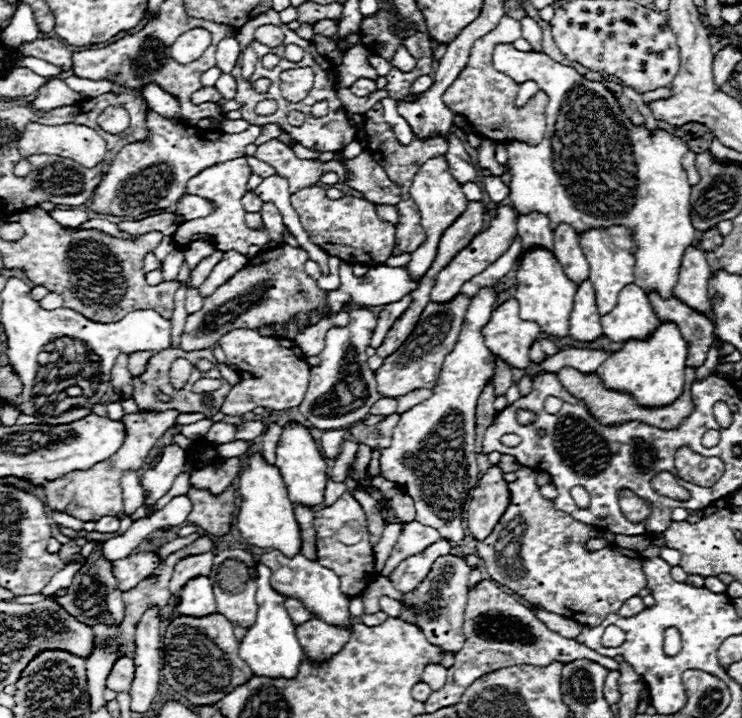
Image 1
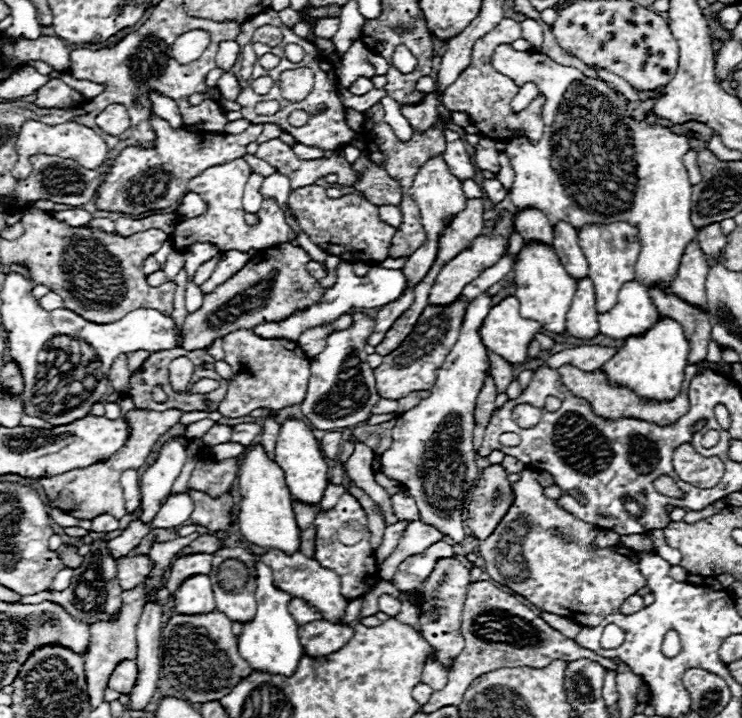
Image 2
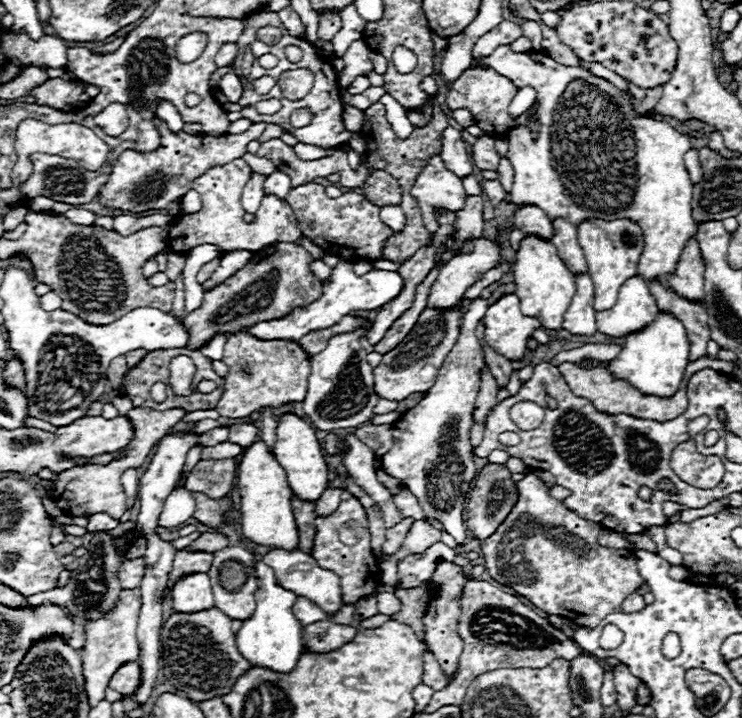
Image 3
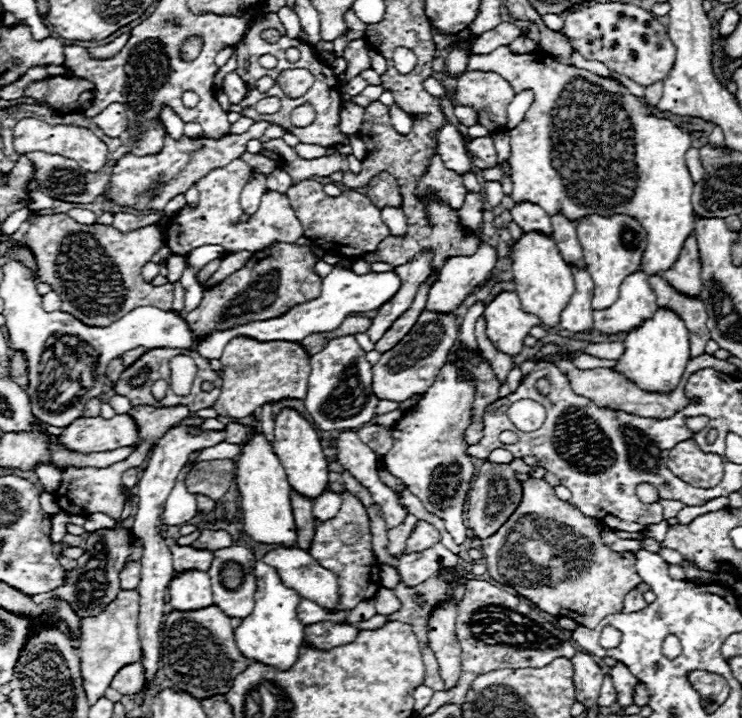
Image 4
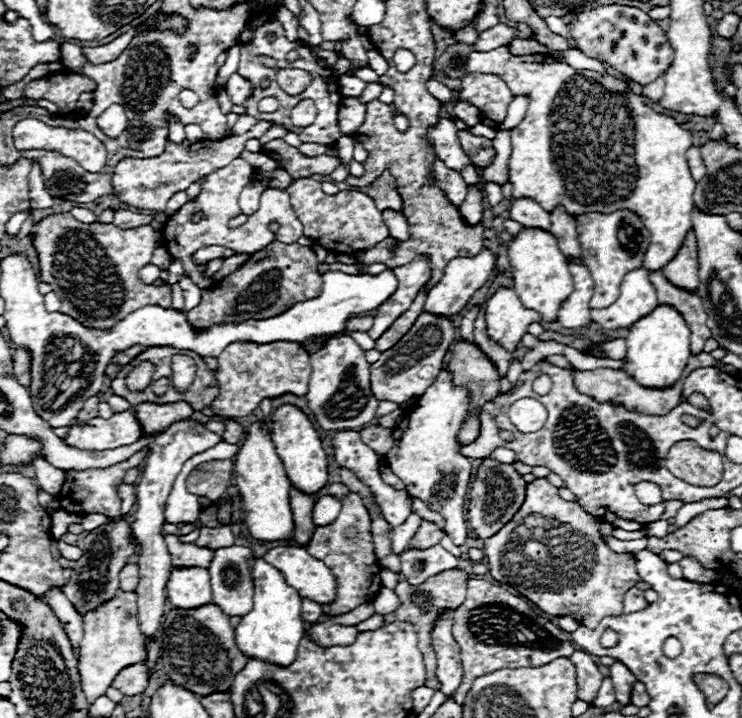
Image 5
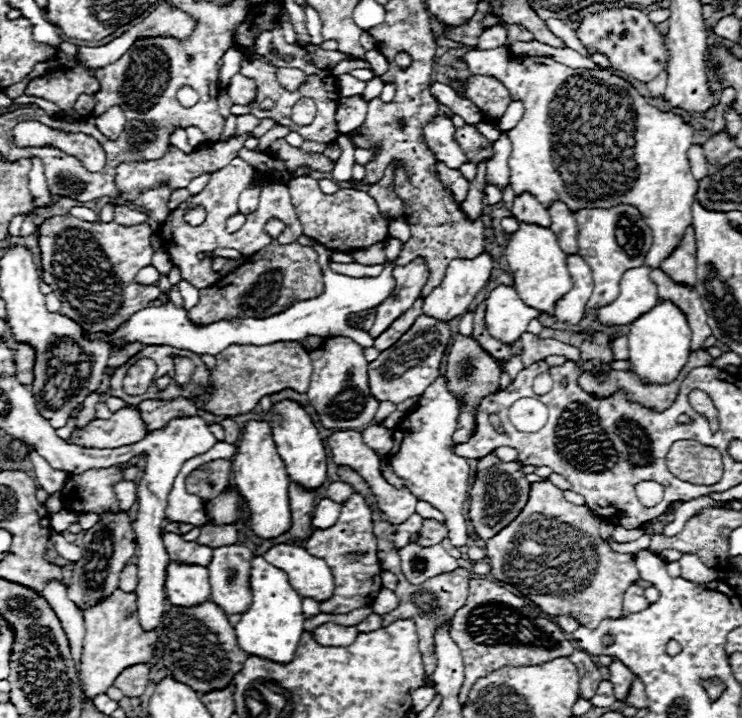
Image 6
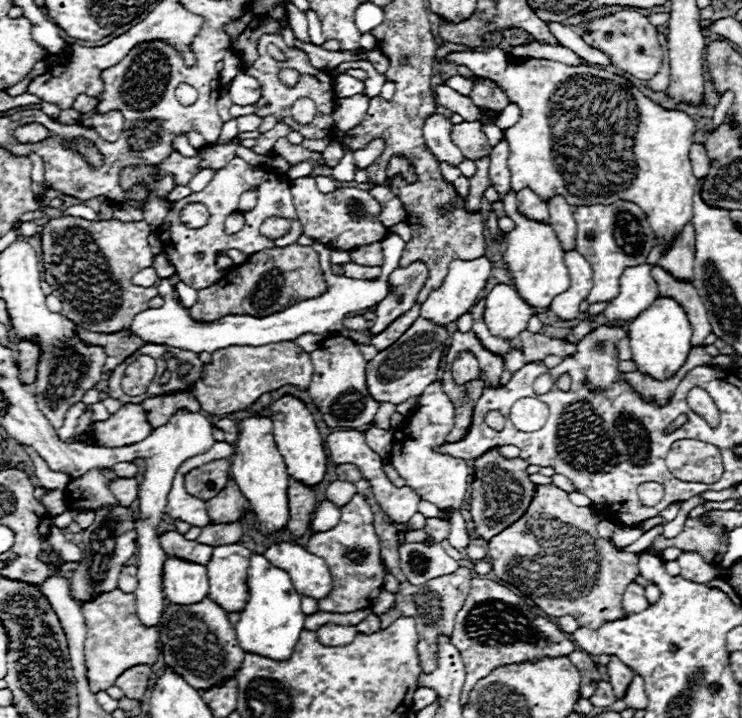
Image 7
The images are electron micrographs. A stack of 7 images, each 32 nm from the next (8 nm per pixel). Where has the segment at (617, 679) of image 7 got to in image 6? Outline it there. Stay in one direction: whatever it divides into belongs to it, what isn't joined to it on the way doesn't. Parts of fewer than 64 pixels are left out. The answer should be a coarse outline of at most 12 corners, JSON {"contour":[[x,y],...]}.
{"contour":[[620,660],[608,666],[616,698],[626,702],[636,676]]}

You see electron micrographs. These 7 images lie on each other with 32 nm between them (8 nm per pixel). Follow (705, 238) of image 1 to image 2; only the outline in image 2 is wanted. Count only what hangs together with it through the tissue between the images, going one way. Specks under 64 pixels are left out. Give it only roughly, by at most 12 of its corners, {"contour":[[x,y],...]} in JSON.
{"contour":[[720,224],[698,230],[702,252],[716,256],[726,246]]}

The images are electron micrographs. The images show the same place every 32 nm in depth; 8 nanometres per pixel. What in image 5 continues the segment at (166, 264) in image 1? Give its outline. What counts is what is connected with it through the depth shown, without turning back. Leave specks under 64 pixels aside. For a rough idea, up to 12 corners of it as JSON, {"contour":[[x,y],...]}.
{"contour":[[170,260],[168,282],[178,282],[184,272],[182,262]]}

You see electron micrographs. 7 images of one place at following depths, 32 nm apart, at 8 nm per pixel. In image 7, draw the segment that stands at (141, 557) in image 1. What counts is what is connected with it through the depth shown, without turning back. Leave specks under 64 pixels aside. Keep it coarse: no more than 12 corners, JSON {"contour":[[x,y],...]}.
{"contour":[[136,566],[122,568],[118,588],[134,592],[138,584]]}

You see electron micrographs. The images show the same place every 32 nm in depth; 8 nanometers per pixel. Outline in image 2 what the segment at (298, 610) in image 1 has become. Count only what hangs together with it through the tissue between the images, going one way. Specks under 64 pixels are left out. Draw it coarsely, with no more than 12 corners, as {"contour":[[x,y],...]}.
{"contour":[[290,600],[290,614],[298,624],[322,618],[306,602]]}

